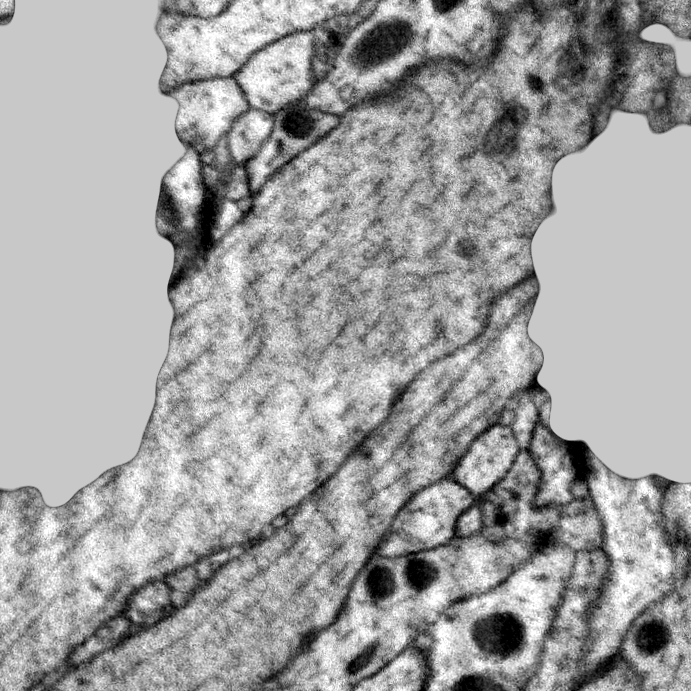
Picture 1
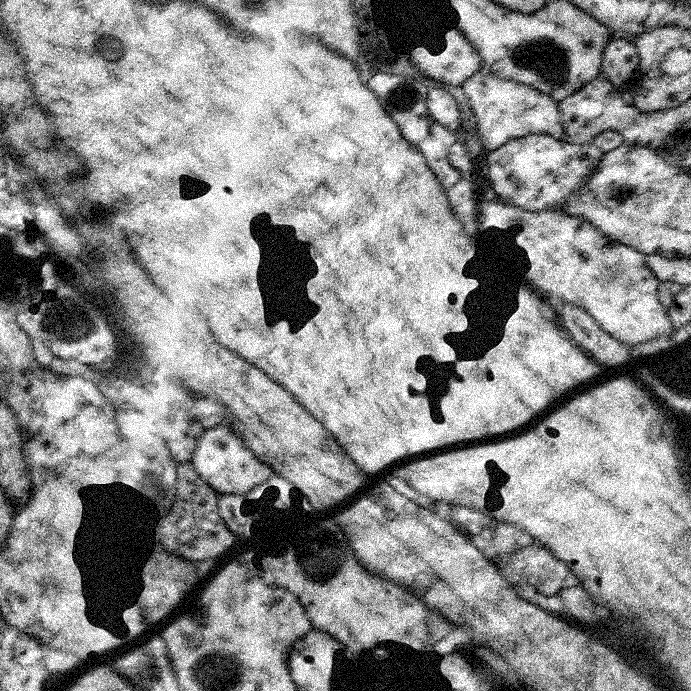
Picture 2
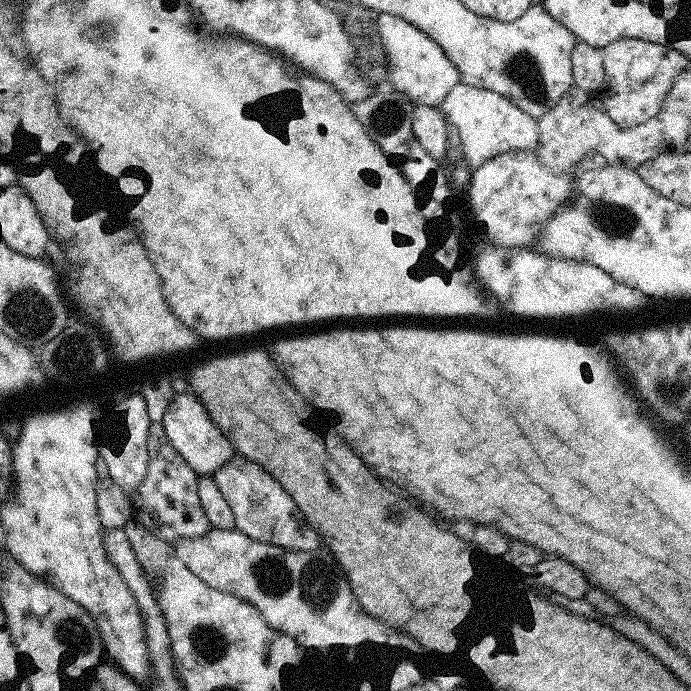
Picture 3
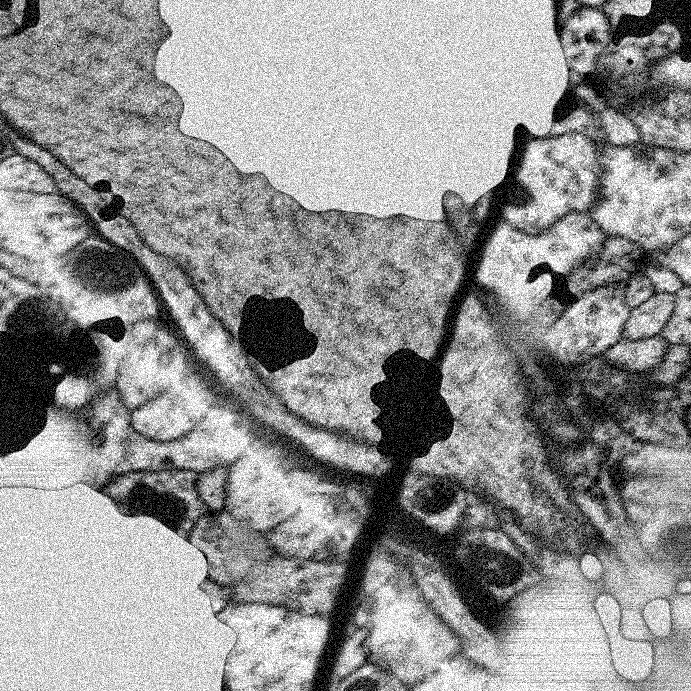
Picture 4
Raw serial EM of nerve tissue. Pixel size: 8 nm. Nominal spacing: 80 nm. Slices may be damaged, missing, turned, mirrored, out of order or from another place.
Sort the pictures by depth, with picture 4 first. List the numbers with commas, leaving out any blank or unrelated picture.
4, 2, 3, 1

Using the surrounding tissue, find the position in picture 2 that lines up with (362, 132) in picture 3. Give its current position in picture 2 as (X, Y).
(379, 112)

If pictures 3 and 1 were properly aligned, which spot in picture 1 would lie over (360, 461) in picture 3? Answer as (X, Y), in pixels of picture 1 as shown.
(329, 478)

